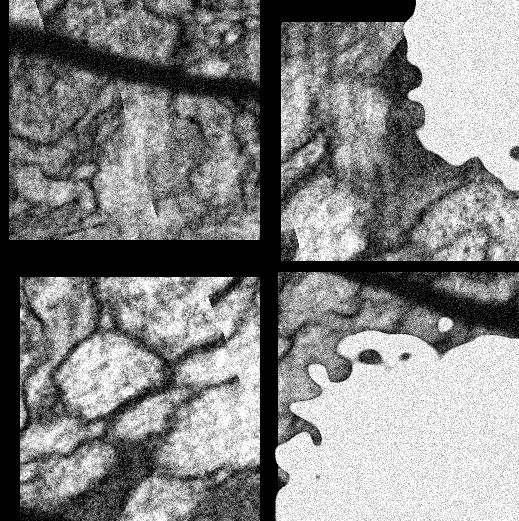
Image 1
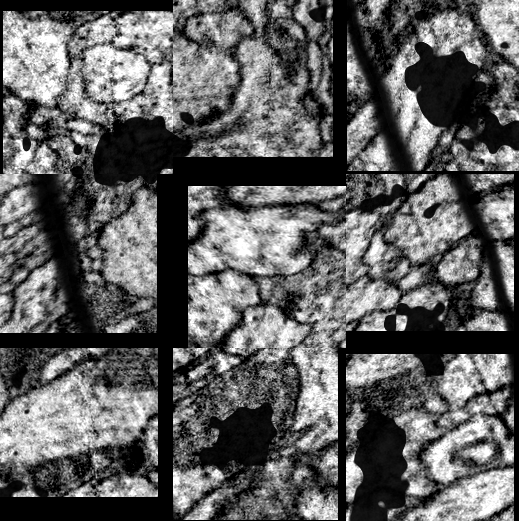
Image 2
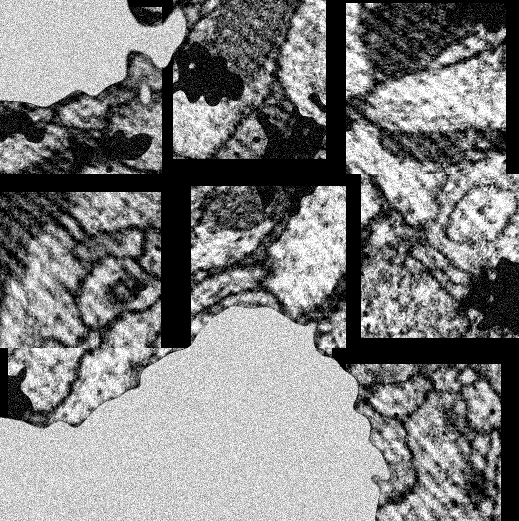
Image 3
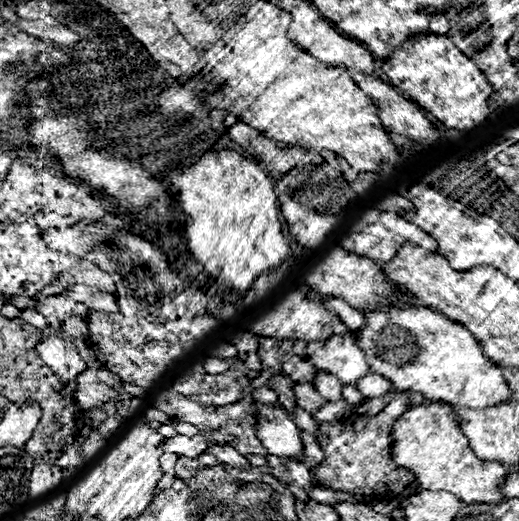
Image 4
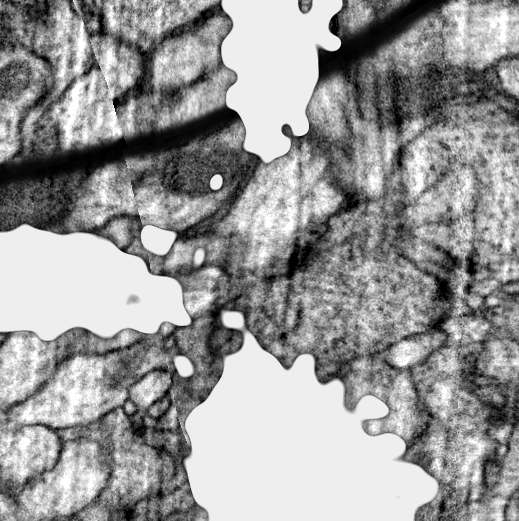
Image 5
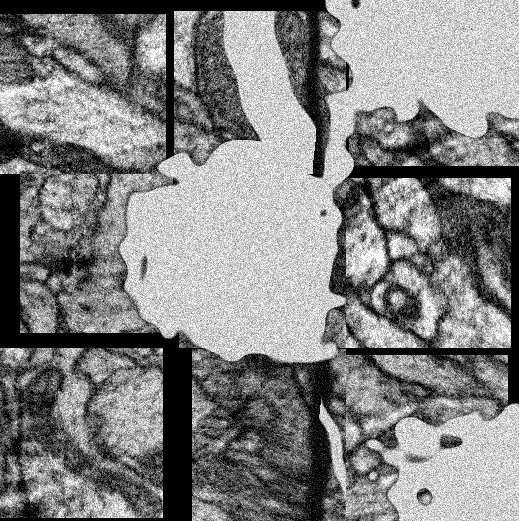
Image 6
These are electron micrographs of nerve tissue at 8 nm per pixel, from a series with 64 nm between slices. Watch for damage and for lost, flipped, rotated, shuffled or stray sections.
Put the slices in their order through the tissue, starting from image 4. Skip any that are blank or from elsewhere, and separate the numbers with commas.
4, 1, 5, 3, 2, 6

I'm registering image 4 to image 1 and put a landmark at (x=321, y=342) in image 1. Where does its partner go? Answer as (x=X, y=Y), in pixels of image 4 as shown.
(x=498, y=299)

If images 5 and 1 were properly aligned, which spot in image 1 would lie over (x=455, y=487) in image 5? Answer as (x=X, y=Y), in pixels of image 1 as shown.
(x=214, y=204)

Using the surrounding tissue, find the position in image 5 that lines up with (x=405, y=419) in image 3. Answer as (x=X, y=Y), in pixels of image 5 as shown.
(x=418, y=368)

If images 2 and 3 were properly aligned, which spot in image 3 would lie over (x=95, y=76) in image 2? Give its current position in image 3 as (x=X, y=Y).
(x=469, y=213)

